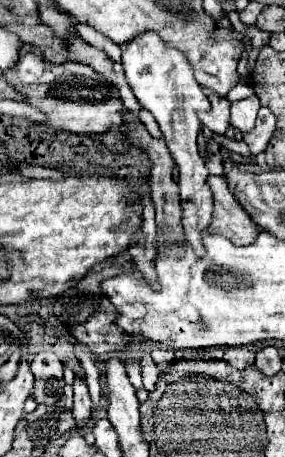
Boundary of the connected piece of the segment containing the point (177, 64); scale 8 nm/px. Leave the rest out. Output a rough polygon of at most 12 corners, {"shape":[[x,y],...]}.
{"shape":[[157,34],[123,44],[123,68],[179,166],[181,224],[195,256],[211,224],[197,150],[209,98]]}

